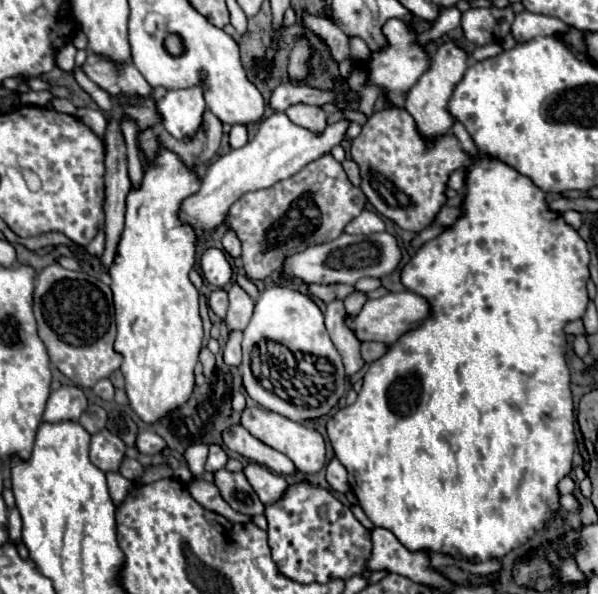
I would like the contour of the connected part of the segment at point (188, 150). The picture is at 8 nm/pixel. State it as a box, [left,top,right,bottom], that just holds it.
[155,110,223,168]

